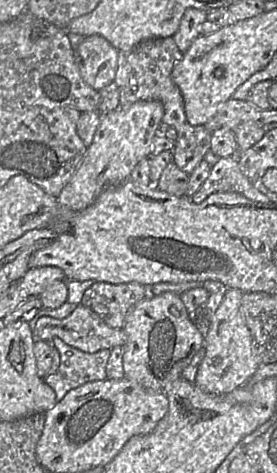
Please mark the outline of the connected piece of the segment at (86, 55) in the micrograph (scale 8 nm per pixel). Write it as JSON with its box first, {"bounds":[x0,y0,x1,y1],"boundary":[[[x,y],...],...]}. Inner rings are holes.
{"bounds":[73,35,119,91],"boundary":[[[99,35],[87,36],[73,42],[76,45],[73,49],[75,62],[85,83],[97,91],[112,83],[116,76],[119,51]]]}

